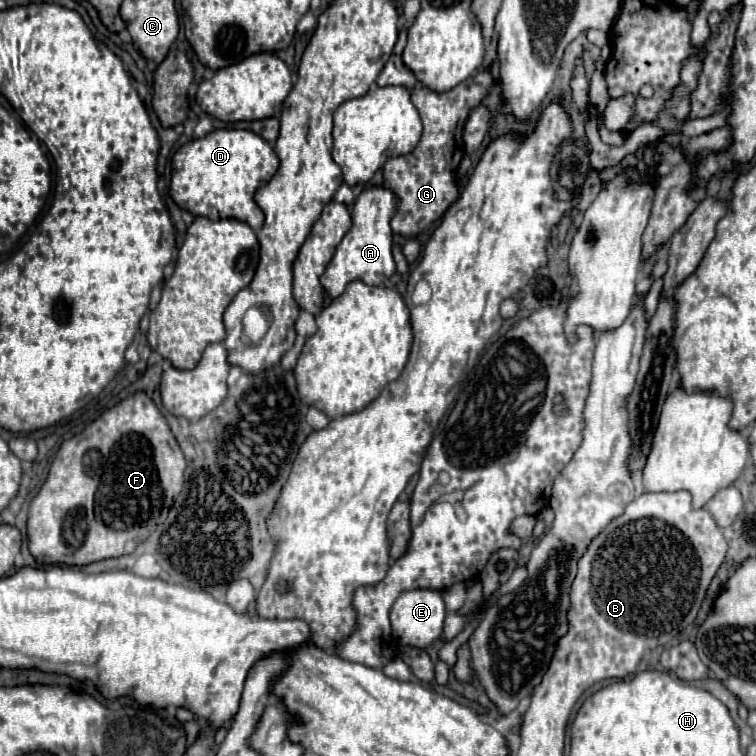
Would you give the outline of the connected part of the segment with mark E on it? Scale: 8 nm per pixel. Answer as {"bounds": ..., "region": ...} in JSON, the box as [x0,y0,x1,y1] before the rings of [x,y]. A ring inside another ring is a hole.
{"bounds":[390,589,446,649],"region":[[[410,589],[410,591],[404,591],[396,599],[396,603],[394,603],[392,611],[390,611],[392,633],[394,633],[394,637],[402,645],[424,649],[424,647],[432,645],[442,635],[444,617],[446,617],[446,607],[444,607],[440,591],[432,591],[432,589]]]}

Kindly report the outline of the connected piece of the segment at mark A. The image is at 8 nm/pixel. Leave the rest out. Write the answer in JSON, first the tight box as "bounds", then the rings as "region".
{"bounds":[320,185,398,299],"region":[[[374,185],[374,187],[364,189],[358,195],[356,205],[352,209],[352,227],[344,235],[340,245],[336,247],[334,257],[320,279],[324,291],[328,293],[330,299],[338,297],[344,291],[344,287],[354,279],[358,279],[366,285],[382,285],[386,279],[390,279],[394,275],[396,265],[392,259],[390,221],[392,221],[396,211],[398,211],[398,197],[390,189]]]}

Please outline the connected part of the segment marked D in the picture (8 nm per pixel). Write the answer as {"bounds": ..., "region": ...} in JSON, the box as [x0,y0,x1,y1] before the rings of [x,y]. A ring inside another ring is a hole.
{"bounds":[170,129,278,231],"region":[[[216,129],[202,139],[188,141],[172,157],[170,197],[192,215],[210,219],[238,219],[254,231],[264,225],[264,213],[254,201],[260,185],[266,185],[278,171],[278,155],[272,145],[250,130]]]}

